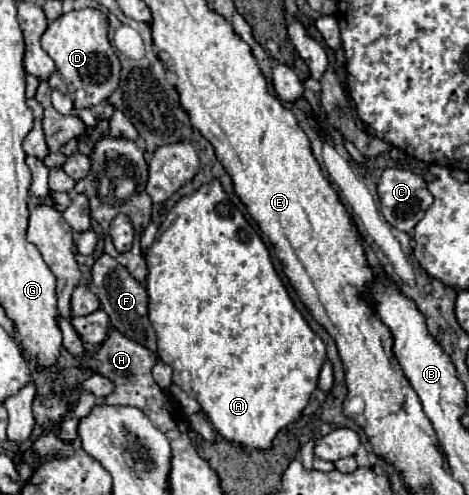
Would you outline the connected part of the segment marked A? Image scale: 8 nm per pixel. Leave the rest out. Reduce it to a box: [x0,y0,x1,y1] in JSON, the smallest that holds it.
[145,180,325,448]

